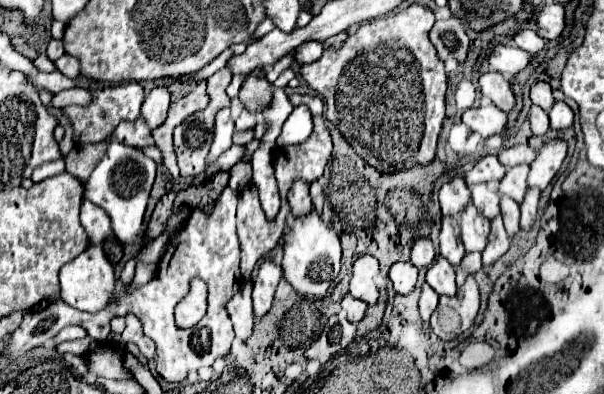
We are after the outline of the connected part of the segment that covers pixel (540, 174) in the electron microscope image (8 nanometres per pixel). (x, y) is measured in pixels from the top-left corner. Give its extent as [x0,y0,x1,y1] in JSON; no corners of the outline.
[530,139,568,191]

